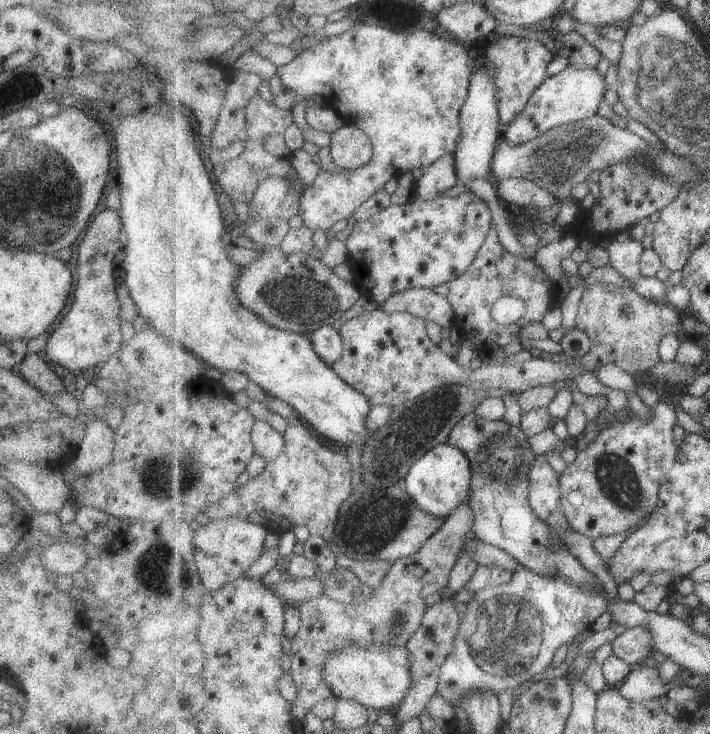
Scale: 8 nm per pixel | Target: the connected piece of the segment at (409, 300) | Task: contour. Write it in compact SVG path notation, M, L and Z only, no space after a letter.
M412 287L395 293L383 306L375 306L388 314L407 312L425 321L433 320L448 329L453 326L453 318L456 316L453 306L442 295L427 287Z

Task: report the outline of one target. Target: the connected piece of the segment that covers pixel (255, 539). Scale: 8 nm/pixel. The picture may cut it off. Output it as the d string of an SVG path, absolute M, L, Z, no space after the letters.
M233 517L215 521L204 520L196 524L196 529L196 536L193 538L195 560L202 582L209 591L244 576L264 554L265 540L269 534L261 524Z

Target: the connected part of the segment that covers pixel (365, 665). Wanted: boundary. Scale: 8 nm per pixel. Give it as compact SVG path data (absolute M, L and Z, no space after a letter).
M353 644L346 650L330 654L323 668L323 677L338 699L352 699L365 707L394 714L410 692L412 663L406 647L396 645L364 647Z

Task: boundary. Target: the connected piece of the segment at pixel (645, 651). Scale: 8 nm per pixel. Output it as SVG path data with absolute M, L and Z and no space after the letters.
M643 628L627 629L615 638L614 654L631 666L637 666L644 658L651 656L654 649L654 637Z

